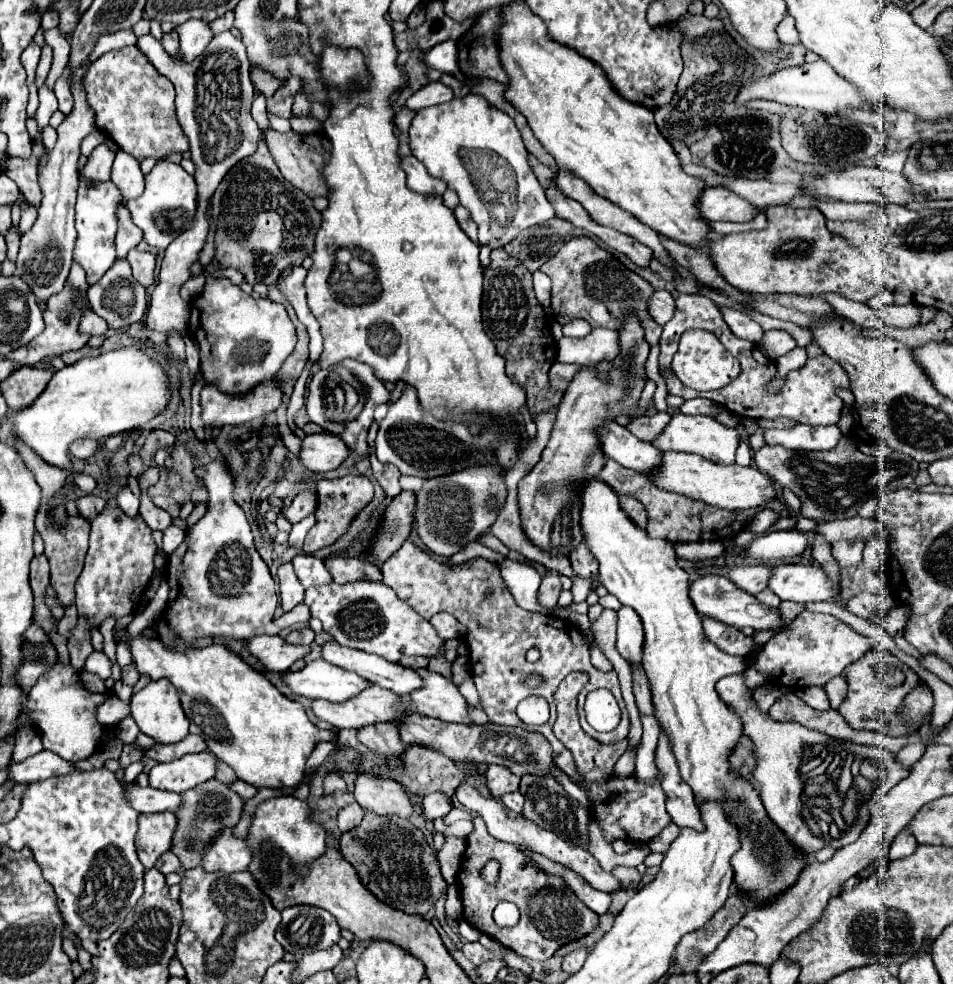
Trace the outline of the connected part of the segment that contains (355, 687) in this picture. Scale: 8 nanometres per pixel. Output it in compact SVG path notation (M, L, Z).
M314 660L300 672L286 672L284 682L298 696L306 696L312 700L328 700L332 704L342 704L344 700L352 700L372 682L356 676L350 670L334 666L326 660Z

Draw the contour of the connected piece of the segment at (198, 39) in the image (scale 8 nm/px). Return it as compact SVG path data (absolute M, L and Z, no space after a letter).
M190 20L186 22L186 28L180 28L178 36L180 36L180 52L184 56L184 62L192 62L206 50L208 42L212 40L212 30L208 24L200 20Z

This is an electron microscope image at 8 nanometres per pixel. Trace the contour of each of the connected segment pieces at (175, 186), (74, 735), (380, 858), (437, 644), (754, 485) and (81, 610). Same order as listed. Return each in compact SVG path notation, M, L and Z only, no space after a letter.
M158 160L156 166L146 174L144 194L134 200L128 200L126 208L130 210L134 224L142 230L144 240L152 248L166 248L194 220L196 182L182 166L172 164L168 160Z
M54 662L50 670L46 670L40 680L32 686L27 695L26 709L35 726L42 732L44 750L58 754L68 762L78 762L90 758L102 742L102 734L110 728L104 728L96 720L96 708L110 696L108 688L104 688L104 680L86 670L74 670L70 664Z
M366 812L358 828L342 834L340 850L342 856L354 866L360 882L378 900L406 914L424 916L448 886L440 874L438 858L430 850L424 834L404 818Z
M358 580L350 584L332 582L326 586L310 586L304 604L340 646L378 654L390 662L398 662L402 656L432 658L444 648L444 640L436 634L432 624L400 600L392 588L380 582Z
M664 452L662 466L650 476L650 480L670 492L684 494L694 500L702 500L716 508L726 510L746 510L746 508L760 508L770 500L776 500L776 488L770 476L762 474L758 468L742 468L738 464L714 464L698 454L686 452Z
M108 500L106 508L98 518L92 520L90 530L90 550L86 554L86 564L76 580L76 606L78 614L90 620L92 628L98 628L108 616L126 616L134 612L132 596L140 596L154 572L156 542L148 524L136 516L130 518L118 510L116 500Z

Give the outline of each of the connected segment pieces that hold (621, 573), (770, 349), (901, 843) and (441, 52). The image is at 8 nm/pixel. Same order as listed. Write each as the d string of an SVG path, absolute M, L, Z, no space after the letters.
M592 480L580 490L582 500L582 530L584 530L584 542L592 550L592 554L600 562L600 578L602 584L610 594L614 594L624 606L636 610L644 624L644 656L642 664L652 688L652 700L654 700L654 716L660 724L660 728L666 732L672 744L672 752L676 756L676 764L680 770L682 780L692 788L696 796L696 804L704 802L718 802L724 808L724 814L732 824L736 824L740 832L740 850L732 856L732 870L734 870L734 882L738 892L748 896L748 902L754 906L764 906L766 902L772 902L776 896L784 894L800 876L800 872L808 866L808 856L800 852L786 836L772 824L772 818L768 816L766 808L762 806L762 800L758 796L756 786L746 780L744 776L738 776L738 772L730 766L730 754L734 752L740 736L742 736L742 722L736 714L728 710L728 706L716 696L714 684L718 682L718 676L726 676L730 672L742 672L746 670L744 658L726 656L720 652L714 644L710 644L704 638L702 632L702 618L698 616L690 596L690 576L686 570L682 570L676 564L676 552L674 546L668 540L652 540L646 536L646 530L638 528L620 508L616 492L600 482Z
M766 330L760 342L760 352L770 360L778 360L780 356L784 356L794 348L796 348L796 342L786 330Z
M902 830L894 842L892 842L892 848L890 848L890 860L898 860L898 858L904 858L904 856L910 856L914 850L916 850L918 842L916 838L912 836L910 830Z
M446 40L430 50L426 50L426 58L424 58L428 68L434 70L442 70L448 74L456 74L458 68L458 50L456 50L456 42L454 40Z

